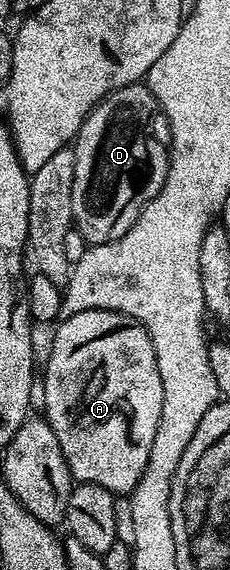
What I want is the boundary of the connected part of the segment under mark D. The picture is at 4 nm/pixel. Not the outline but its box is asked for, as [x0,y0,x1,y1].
[71,82,169,246]

